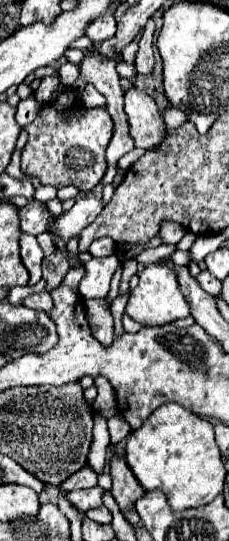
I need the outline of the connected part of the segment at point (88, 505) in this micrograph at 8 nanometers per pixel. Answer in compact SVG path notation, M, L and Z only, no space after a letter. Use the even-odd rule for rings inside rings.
M92 487L92 489L82 489L82 491L70 491L68 499L74 507L88 511L88 509L96 509L102 505L102 497L104 497L104 489L102 487Z

